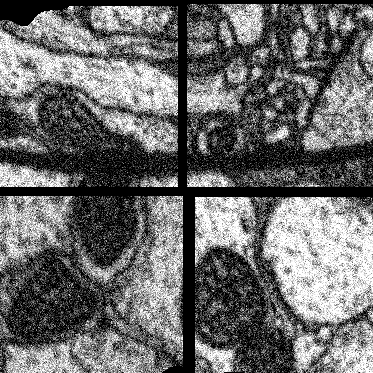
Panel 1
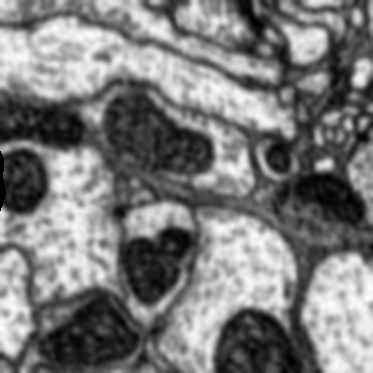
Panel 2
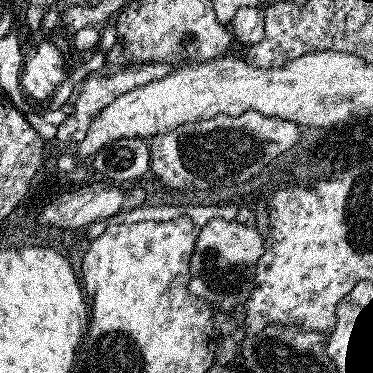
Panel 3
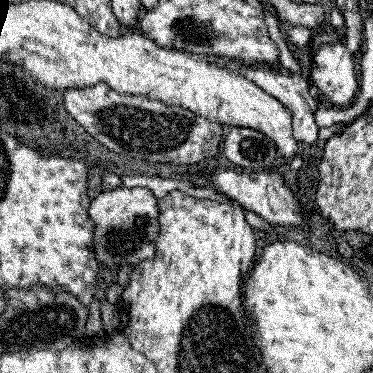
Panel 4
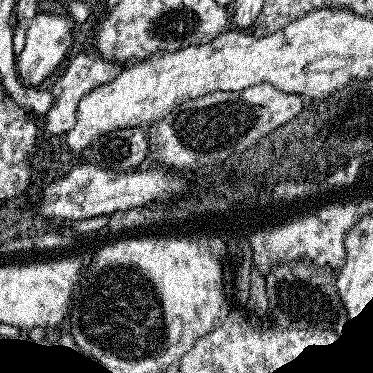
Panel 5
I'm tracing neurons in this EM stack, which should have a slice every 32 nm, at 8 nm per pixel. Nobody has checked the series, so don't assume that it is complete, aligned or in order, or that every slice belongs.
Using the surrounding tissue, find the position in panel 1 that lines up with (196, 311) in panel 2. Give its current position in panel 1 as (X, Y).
(158, 263)

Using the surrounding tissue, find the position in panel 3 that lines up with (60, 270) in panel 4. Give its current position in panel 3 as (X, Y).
(276, 311)

